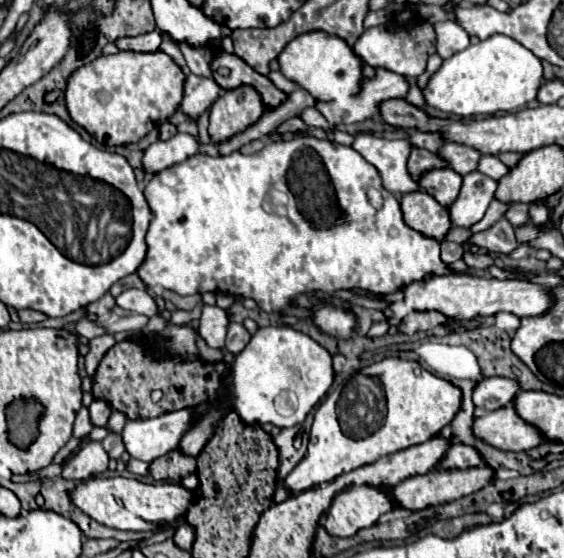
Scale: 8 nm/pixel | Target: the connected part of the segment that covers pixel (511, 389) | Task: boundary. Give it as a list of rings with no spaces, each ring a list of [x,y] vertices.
[[[484,378],[476,384],[472,392],[472,402],[476,408],[486,408],[486,410],[498,410],[502,406],[508,406],[514,396],[518,394],[520,386],[514,380],[508,378]]]

